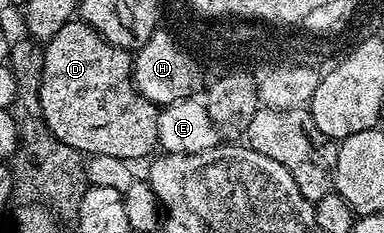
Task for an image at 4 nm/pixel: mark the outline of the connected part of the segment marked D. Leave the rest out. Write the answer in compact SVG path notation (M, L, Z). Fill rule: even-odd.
M74 19L59 27L51 40L44 42L41 55L41 82L39 103L41 117L55 139L67 143L89 157L114 156L115 159L133 163L158 148L157 114L158 106L143 99L133 86L133 57L130 50L120 49L103 39L83 20Z

